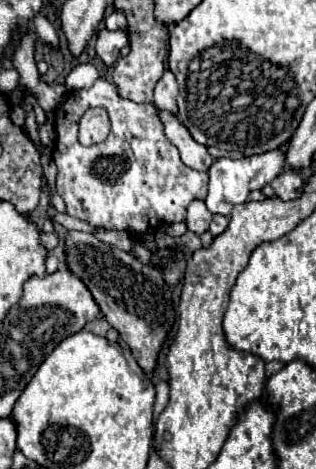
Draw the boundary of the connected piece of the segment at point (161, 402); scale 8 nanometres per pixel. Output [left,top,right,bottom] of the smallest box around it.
[153,381,169,419]

